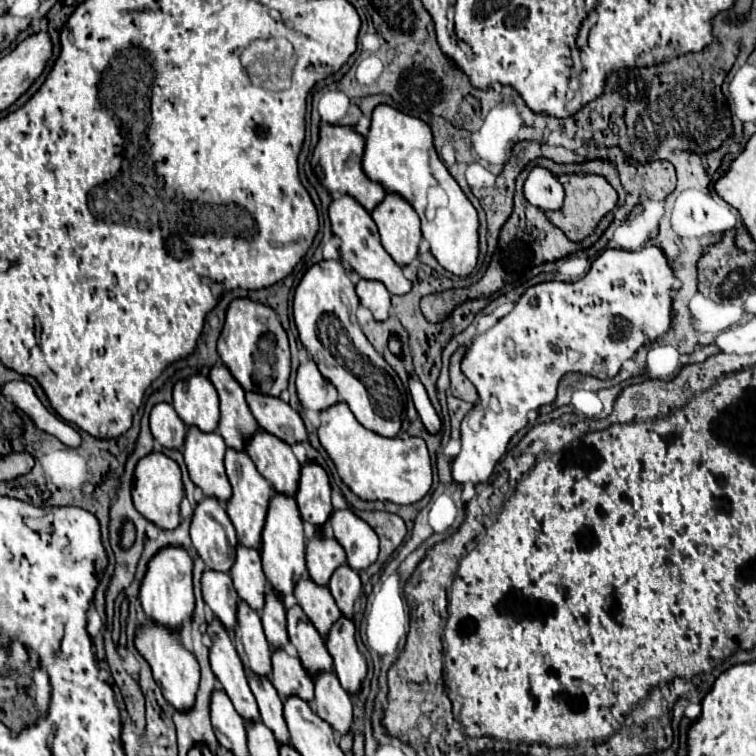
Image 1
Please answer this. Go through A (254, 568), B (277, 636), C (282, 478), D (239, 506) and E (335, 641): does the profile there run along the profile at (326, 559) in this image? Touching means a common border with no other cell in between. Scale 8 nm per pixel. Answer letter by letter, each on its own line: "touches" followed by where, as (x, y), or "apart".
A: apart
B: apart
C: apart
D: apart
E: apart

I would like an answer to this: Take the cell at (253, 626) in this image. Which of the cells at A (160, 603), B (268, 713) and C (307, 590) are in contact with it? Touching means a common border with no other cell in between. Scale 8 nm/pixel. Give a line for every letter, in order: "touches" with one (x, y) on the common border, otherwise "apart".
A: apart
B: touches (257, 673)
C: apart

